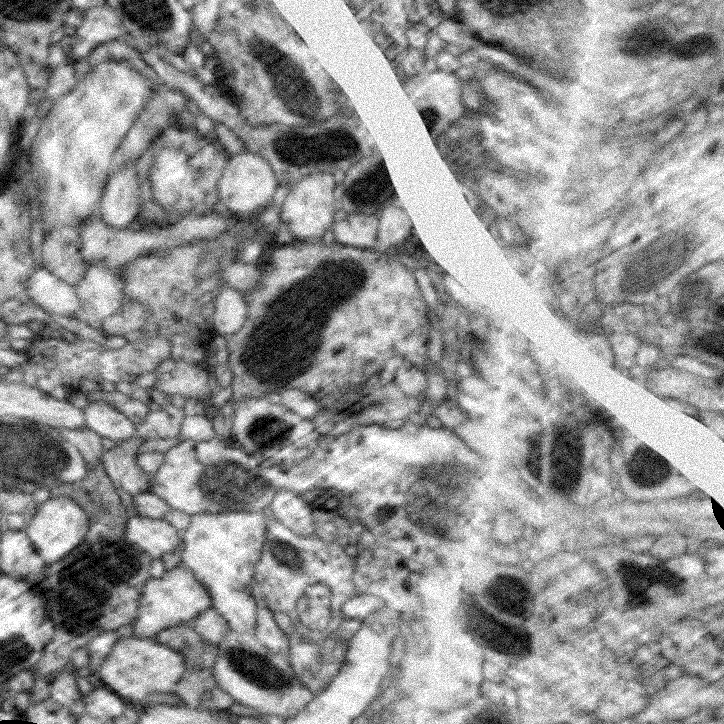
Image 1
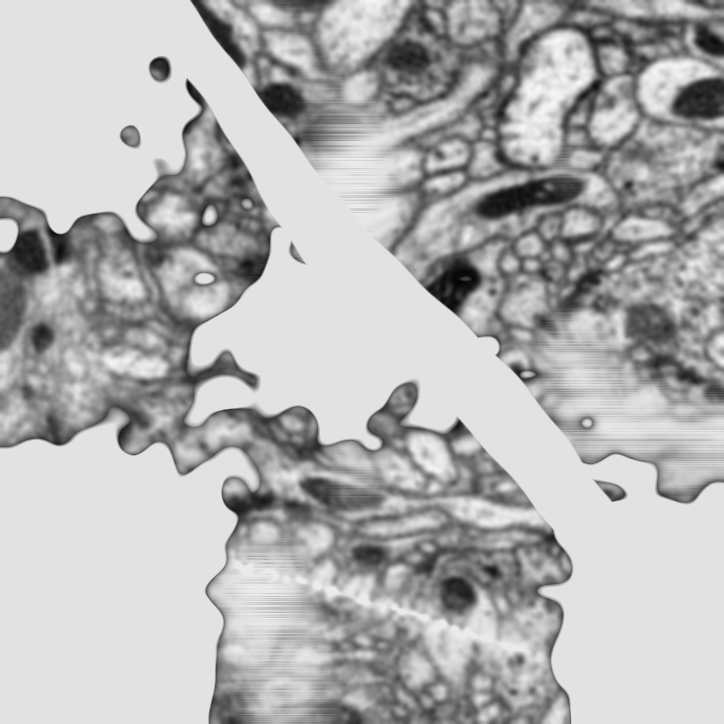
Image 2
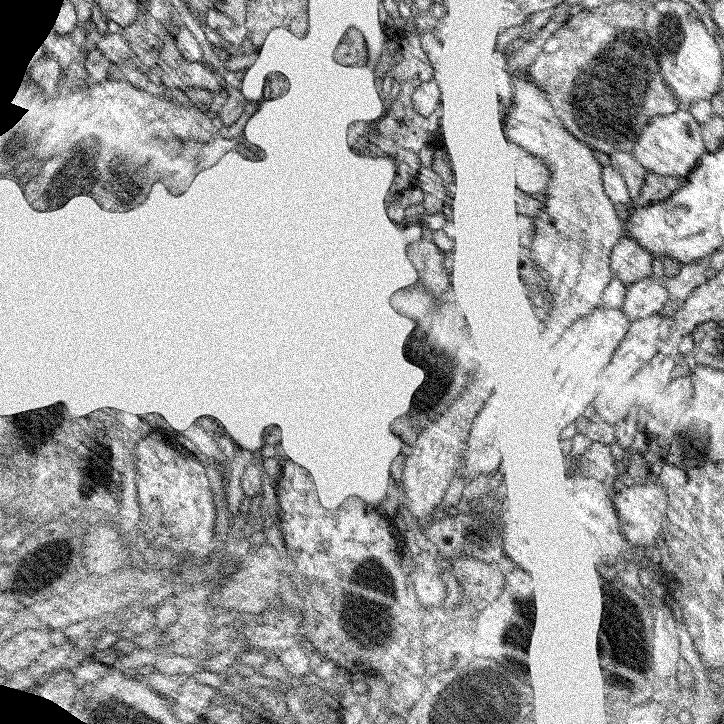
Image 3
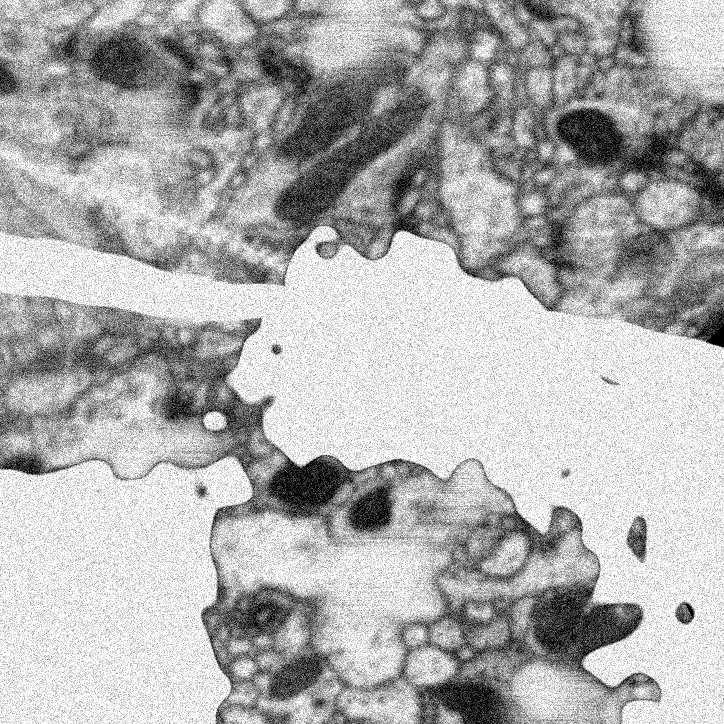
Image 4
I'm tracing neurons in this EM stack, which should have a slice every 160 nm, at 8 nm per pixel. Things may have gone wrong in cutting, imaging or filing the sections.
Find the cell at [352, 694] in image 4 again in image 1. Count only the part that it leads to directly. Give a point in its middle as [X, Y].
[179, 595]

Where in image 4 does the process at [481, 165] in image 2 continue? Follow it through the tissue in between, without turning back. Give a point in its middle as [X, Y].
[447, 635]

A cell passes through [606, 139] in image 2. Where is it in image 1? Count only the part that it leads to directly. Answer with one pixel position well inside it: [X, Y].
[57, 527]

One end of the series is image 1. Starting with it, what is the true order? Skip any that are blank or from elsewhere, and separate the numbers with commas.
1, 4, 3, 2

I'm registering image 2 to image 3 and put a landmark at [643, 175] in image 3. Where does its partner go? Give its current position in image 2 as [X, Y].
[586, 134]

